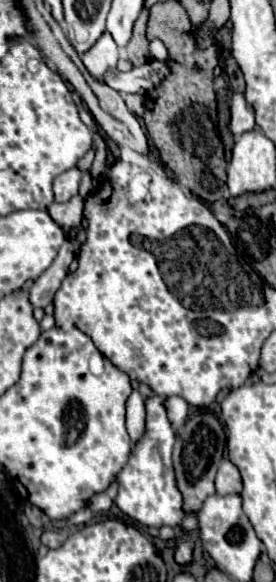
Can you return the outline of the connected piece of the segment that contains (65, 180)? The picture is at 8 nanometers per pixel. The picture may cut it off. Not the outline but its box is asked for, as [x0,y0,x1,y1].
[52,168,82,202]

